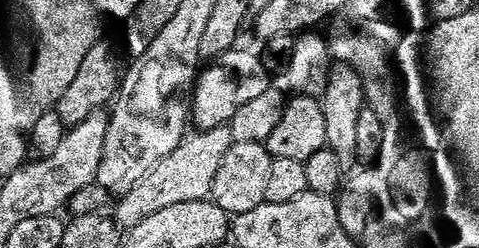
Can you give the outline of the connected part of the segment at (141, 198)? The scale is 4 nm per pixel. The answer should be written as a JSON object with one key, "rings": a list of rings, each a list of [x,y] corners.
{"rings":[[[227,125],[196,130],[182,136],[179,146],[172,150],[172,154],[160,158],[132,190],[121,193],[120,199],[113,205],[112,215],[122,230],[129,230],[136,226],[148,214],[156,210],[164,210],[164,206],[172,206],[176,202],[188,202],[189,200],[201,200],[209,193],[212,186],[212,178],[216,178],[216,166],[220,158],[233,144],[231,132]]]}

